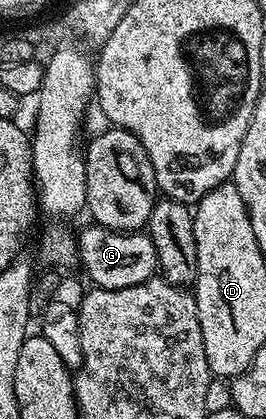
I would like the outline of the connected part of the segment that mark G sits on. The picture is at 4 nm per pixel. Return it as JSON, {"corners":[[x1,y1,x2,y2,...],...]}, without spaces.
{"corners":[[90,225,77,235,77,259,83,263,83,271,92,279,92,284,101,289,129,289,129,285,141,285,156,274,159,258,153,249,153,241,143,231,111,231,107,227]]}

